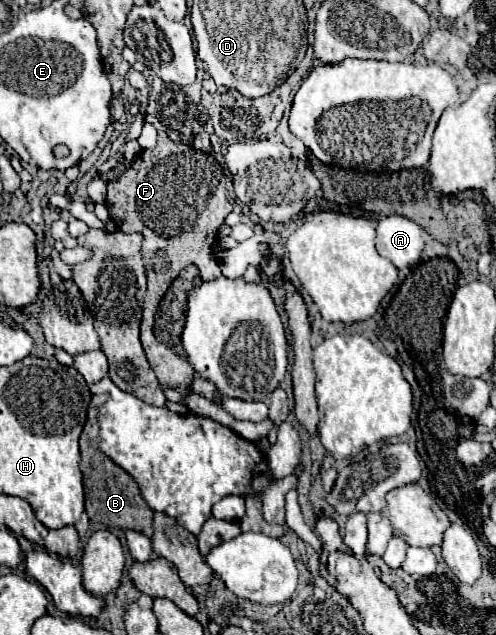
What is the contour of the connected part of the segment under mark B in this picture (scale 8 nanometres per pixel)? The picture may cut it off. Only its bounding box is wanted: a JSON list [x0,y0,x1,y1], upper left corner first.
[80,394,152,536]

